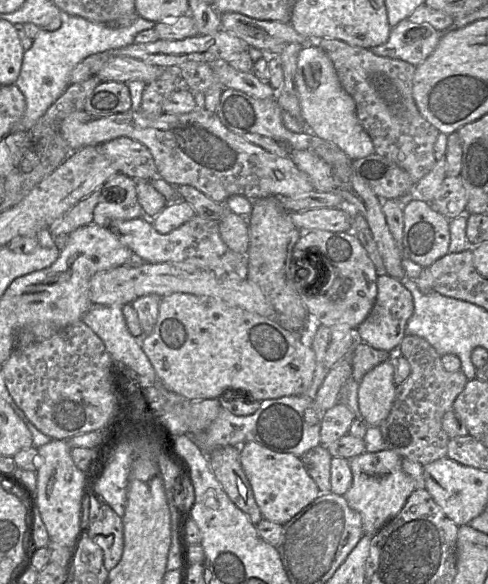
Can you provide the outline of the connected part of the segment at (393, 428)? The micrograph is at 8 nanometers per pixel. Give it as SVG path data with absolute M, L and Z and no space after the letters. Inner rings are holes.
M405 335L398 346L398 354L408 361L410 374L402 384L396 386L391 411L378 428L388 449L425 466L447 456L450 438L442 428L442 418L452 410L455 399L468 379L461 370L446 371L441 355L419 336Z

